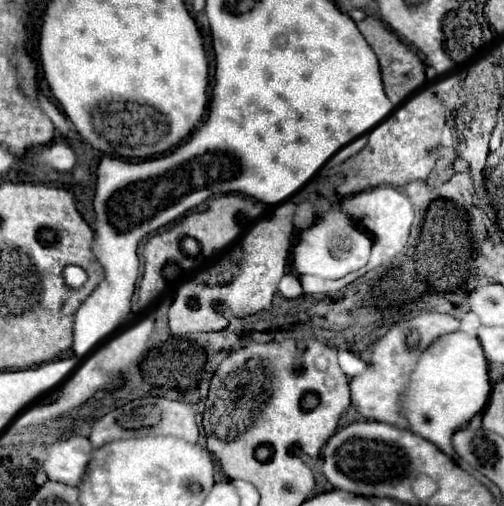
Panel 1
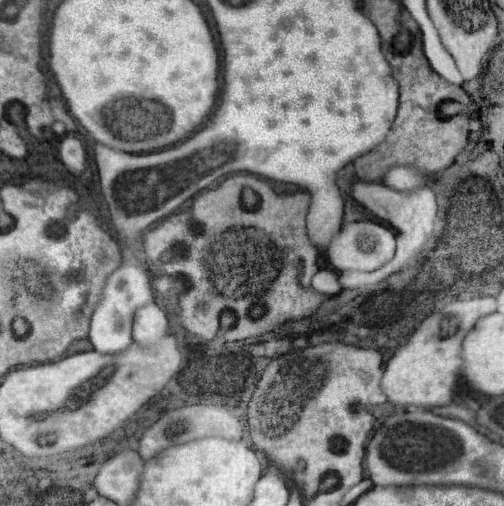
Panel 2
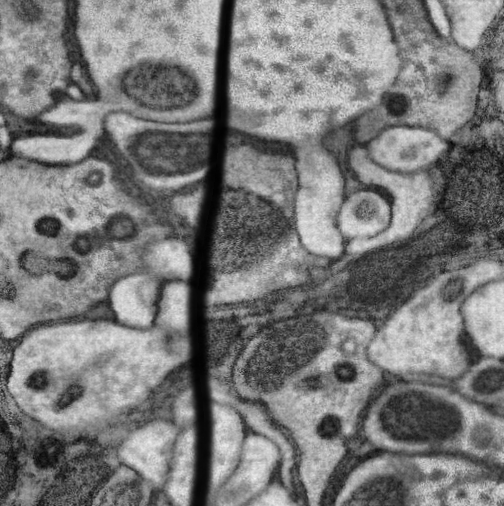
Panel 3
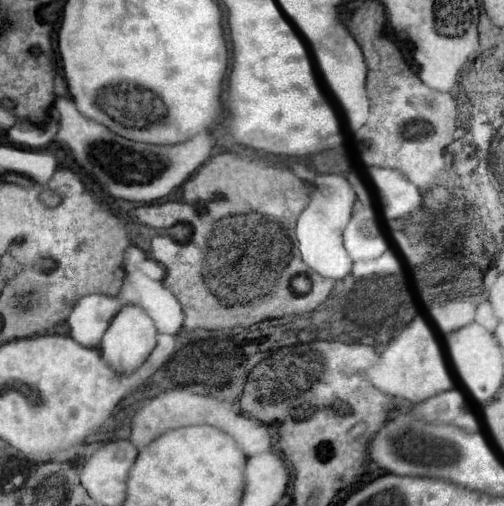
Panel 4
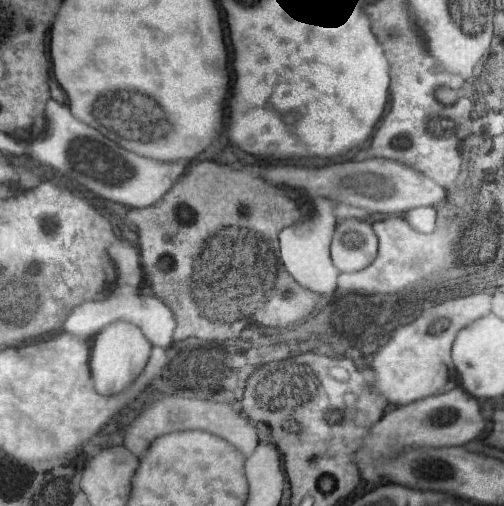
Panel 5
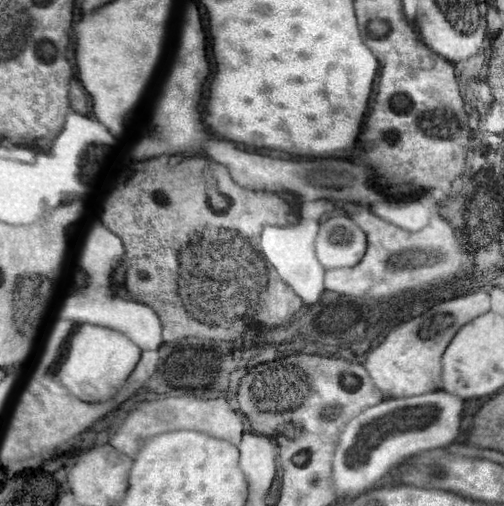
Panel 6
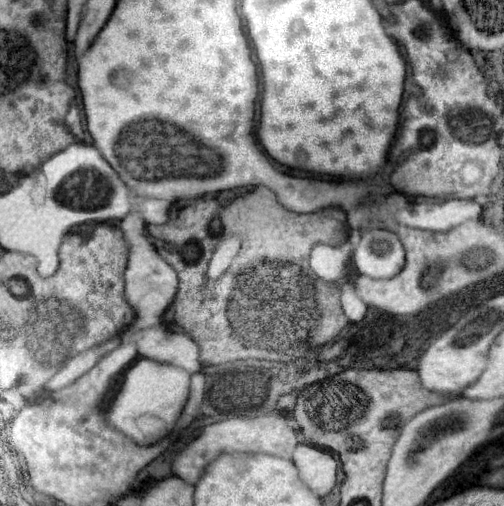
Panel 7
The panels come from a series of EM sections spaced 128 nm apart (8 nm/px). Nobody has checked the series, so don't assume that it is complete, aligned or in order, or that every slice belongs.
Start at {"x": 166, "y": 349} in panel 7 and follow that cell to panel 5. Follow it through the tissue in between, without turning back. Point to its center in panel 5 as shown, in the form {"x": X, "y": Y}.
{"x": 153, "y": 316}

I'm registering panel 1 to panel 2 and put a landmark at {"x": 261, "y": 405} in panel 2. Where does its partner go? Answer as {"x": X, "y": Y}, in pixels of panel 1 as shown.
{"x": 221, "y": 406}

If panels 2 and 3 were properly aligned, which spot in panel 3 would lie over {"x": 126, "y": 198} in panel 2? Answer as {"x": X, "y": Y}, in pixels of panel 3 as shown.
{"x": 152, "y": 163}

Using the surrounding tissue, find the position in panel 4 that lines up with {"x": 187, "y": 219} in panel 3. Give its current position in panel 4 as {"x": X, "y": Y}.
{"x": 146, "y": 232}

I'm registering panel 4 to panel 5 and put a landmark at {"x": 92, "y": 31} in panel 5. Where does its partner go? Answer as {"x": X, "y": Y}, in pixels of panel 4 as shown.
{"x": 102, "y": 25}

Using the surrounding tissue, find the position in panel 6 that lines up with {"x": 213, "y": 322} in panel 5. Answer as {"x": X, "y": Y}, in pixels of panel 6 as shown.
{"x": 204, "y": 319}

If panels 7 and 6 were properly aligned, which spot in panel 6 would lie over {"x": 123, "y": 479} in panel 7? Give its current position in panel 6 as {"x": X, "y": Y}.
{"x": 56, "y": 446}

